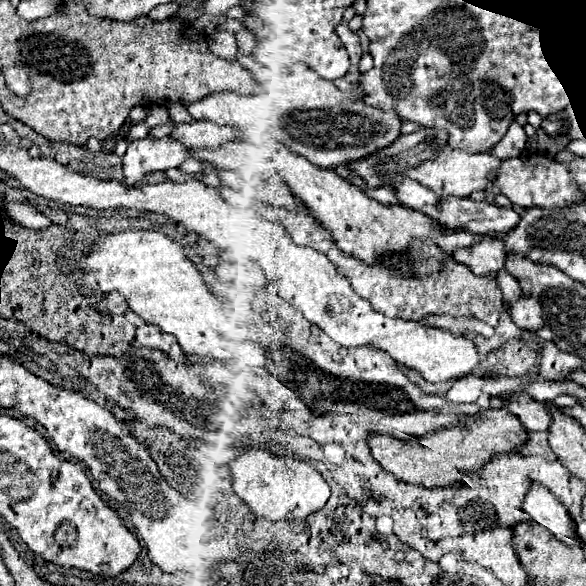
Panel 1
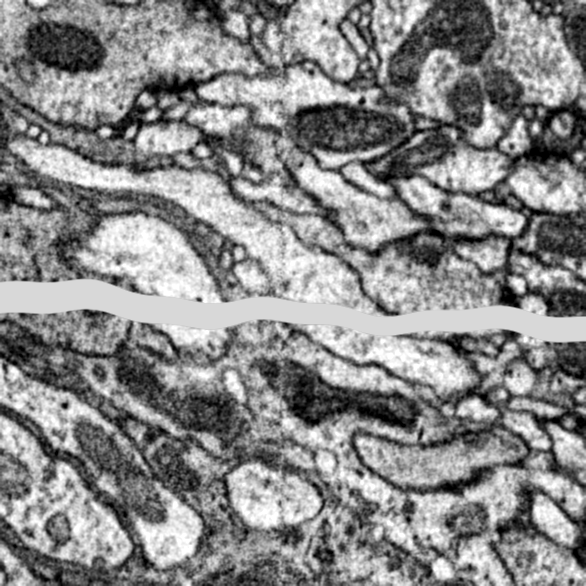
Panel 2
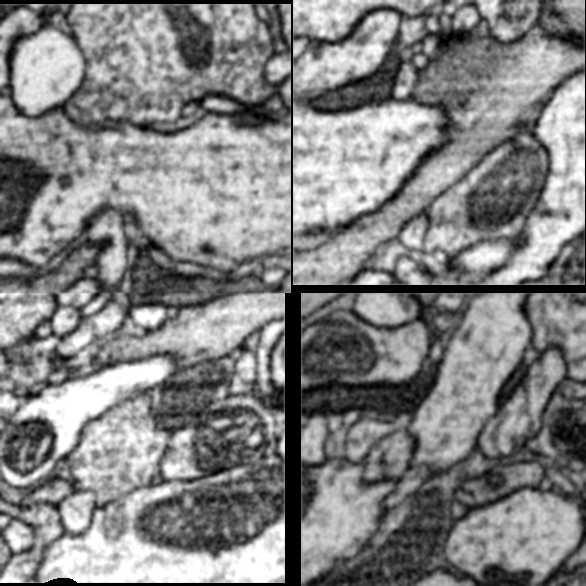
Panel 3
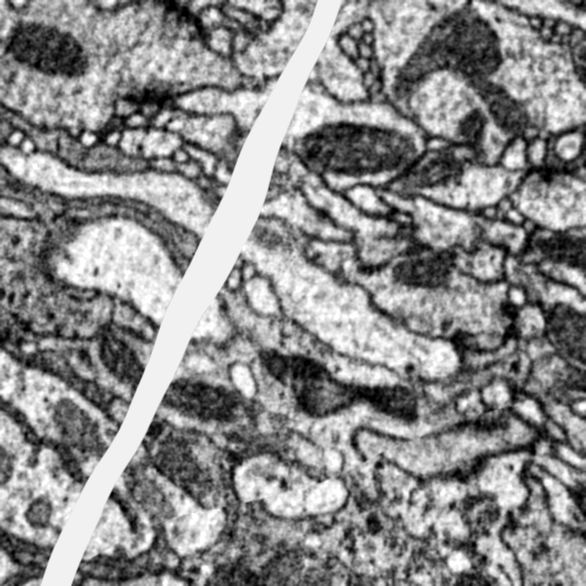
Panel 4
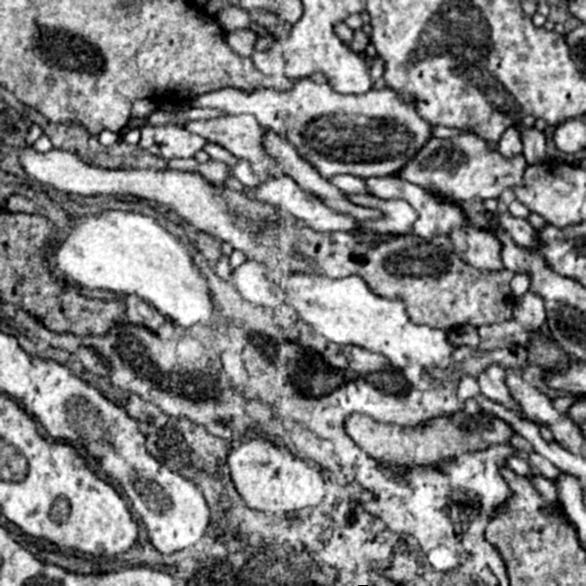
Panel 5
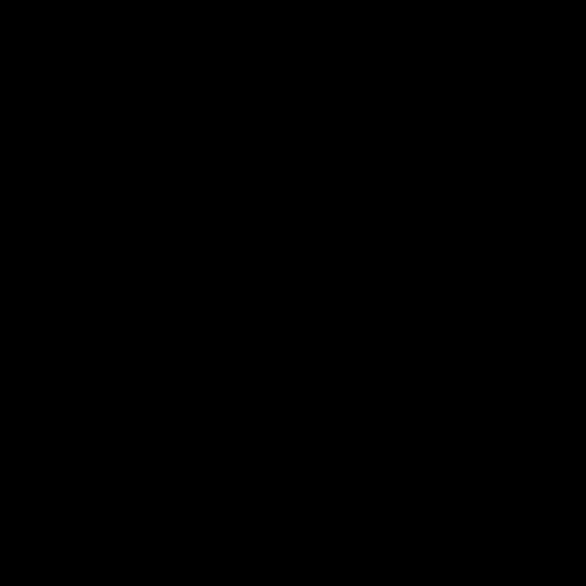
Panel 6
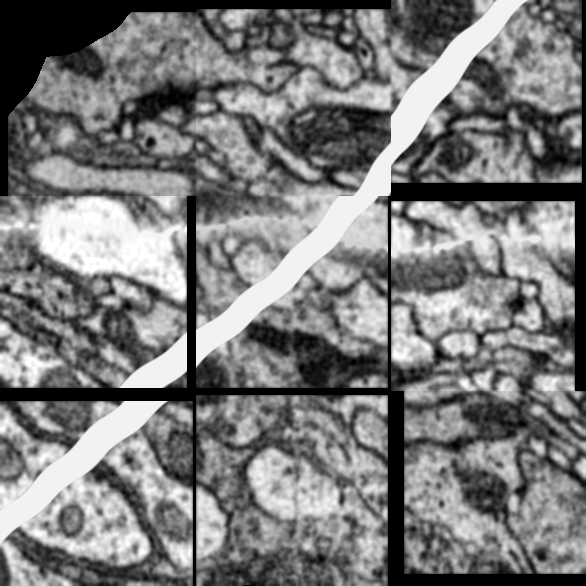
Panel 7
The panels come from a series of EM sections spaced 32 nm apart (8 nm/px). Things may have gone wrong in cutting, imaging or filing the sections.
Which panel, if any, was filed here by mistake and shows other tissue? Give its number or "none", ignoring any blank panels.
3

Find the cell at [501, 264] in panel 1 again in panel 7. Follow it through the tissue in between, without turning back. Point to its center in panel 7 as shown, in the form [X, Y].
[488, 256]

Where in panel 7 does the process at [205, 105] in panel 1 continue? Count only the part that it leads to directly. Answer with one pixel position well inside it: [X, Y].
[373, 125]

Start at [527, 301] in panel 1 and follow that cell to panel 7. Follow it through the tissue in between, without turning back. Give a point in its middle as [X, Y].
[530, 315]

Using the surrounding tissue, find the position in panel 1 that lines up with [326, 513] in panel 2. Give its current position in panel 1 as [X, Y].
[334, 502]

